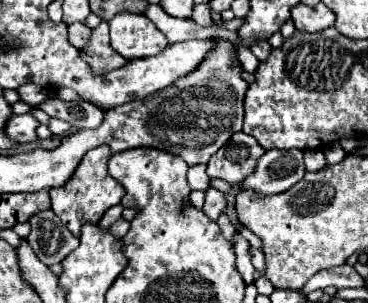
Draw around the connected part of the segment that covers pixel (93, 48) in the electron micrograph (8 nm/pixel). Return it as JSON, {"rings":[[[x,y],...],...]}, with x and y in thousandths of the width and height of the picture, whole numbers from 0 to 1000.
{"rings":[[[274,69],[247,102],[247,122],[242,122],[236,149],[220,162],[220,188],[242,215],[253,248],[285,248],[307,228],[329,228],[345,208],[296,149],[296,76],[291,69]]]}

